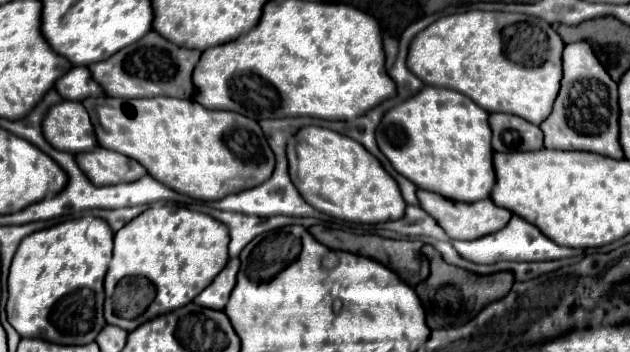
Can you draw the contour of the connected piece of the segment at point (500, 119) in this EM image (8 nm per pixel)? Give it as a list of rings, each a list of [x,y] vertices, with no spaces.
[[[492,113],[488,121],[492,129],[494,151],[538,151],[544,147],[540,127],[524,121],[522,117],[508,113]]]

